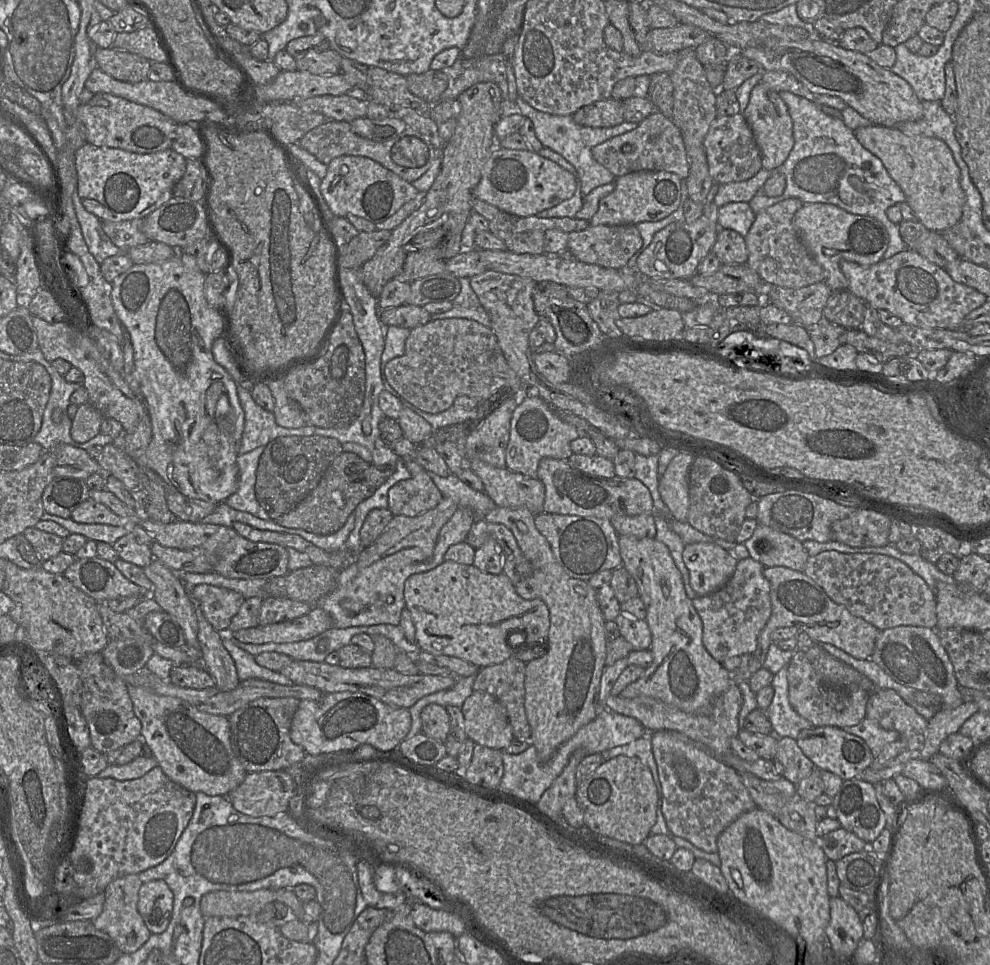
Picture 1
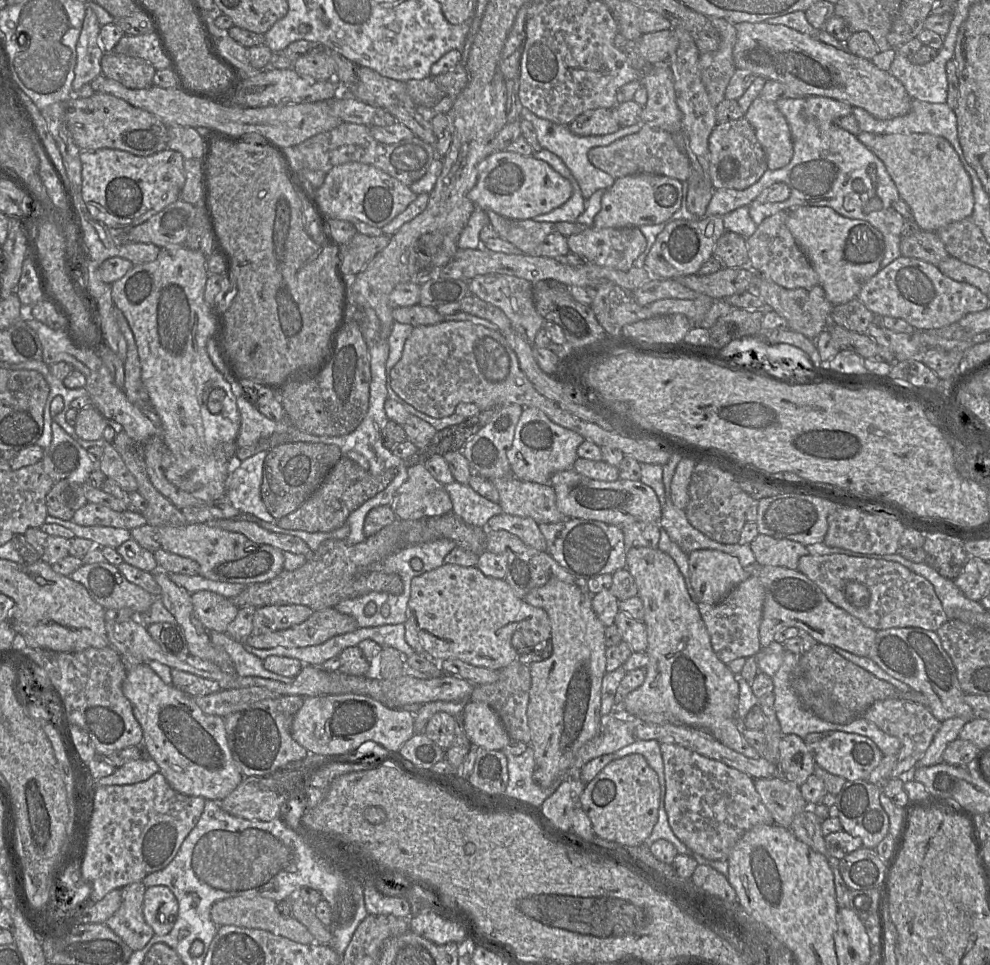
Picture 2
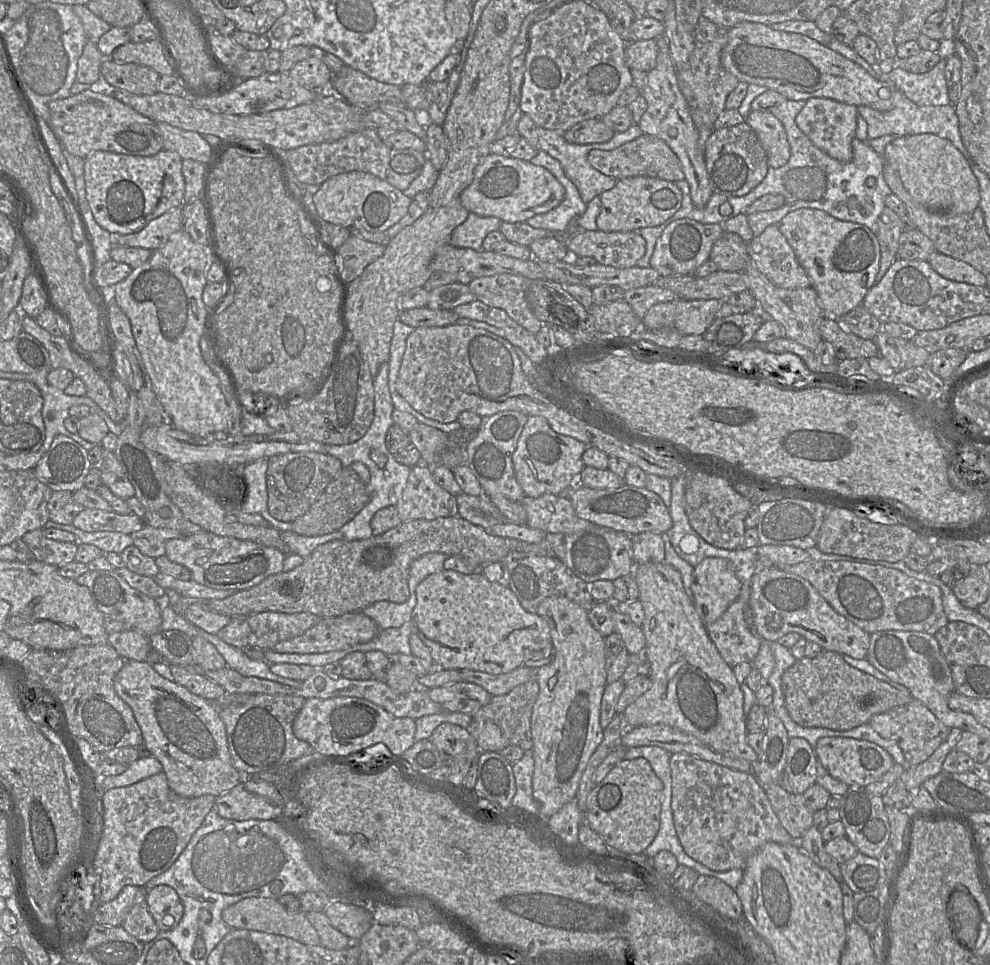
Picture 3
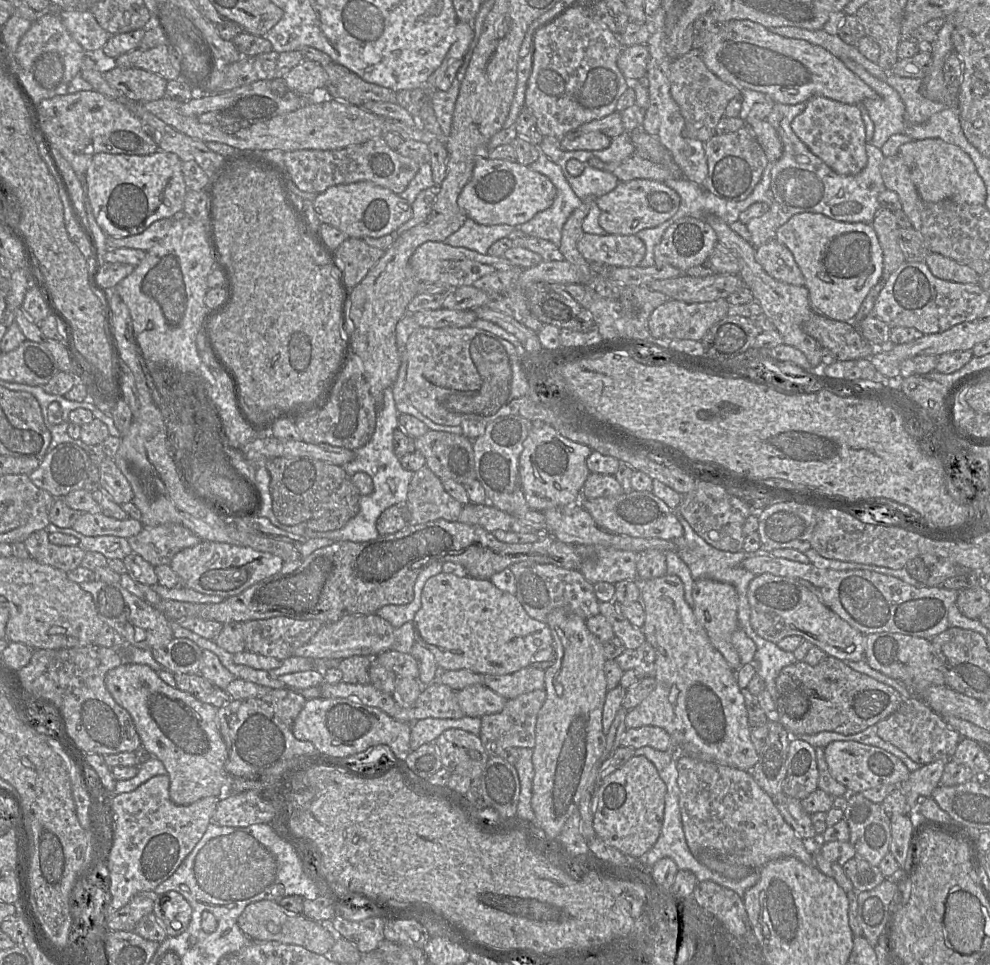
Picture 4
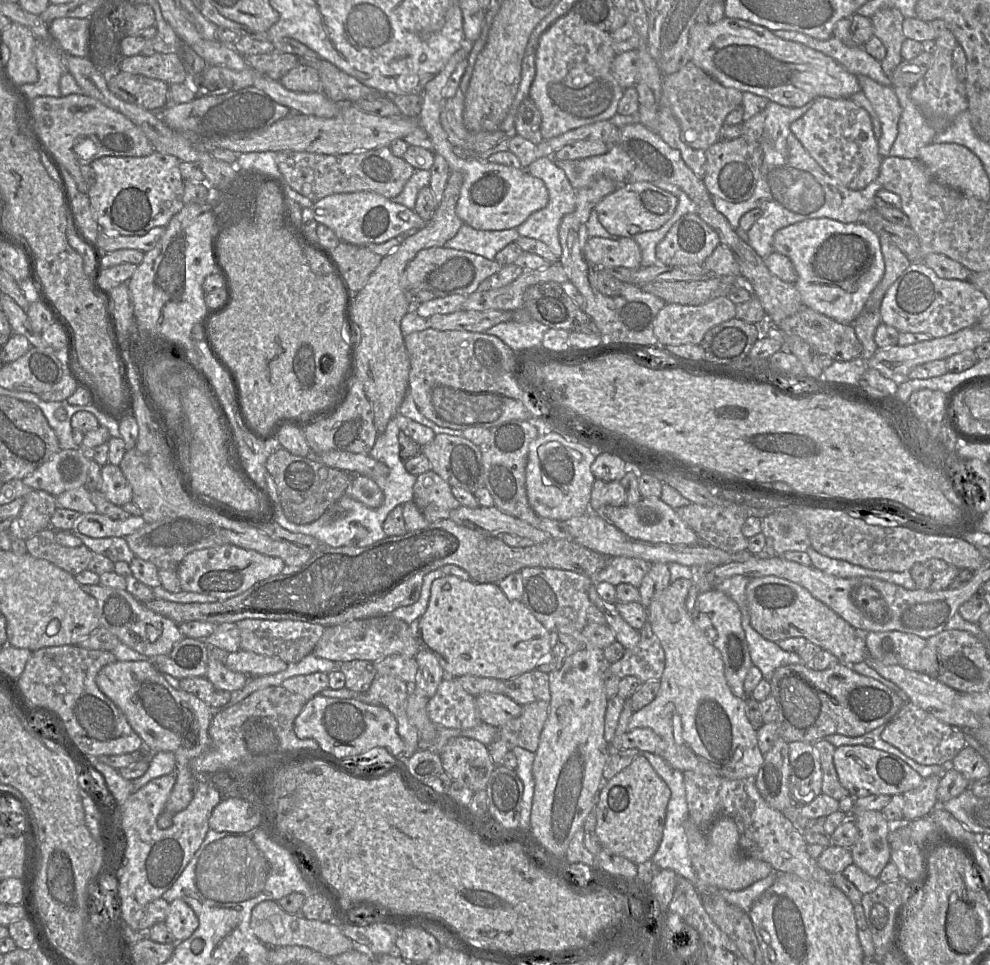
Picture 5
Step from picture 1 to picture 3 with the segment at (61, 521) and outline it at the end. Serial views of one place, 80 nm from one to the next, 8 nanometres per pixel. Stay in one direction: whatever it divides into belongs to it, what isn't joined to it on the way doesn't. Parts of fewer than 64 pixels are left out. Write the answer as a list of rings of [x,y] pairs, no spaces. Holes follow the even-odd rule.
[[[48,520],[43,529],[58,528],[73,533],[79,543],[91,544],[98,547],[103,554],[114,552],[119,555],[130,545],[133,544],[132,537],[128,534],[111,531],[86,532],[76,528],[73,524],[60,524]]]

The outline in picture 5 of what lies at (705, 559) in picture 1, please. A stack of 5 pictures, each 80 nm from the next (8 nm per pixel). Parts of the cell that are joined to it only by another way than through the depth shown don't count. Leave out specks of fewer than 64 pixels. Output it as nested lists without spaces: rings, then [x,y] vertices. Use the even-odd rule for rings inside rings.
[[[710,588],[696,596],[692,620],[699,631],[721,654],[724,674],[732,693],[739,698],[747,698],[744,681],[753,666],[744,630],[741,625],[741,612],[729,596],[716,588]]]

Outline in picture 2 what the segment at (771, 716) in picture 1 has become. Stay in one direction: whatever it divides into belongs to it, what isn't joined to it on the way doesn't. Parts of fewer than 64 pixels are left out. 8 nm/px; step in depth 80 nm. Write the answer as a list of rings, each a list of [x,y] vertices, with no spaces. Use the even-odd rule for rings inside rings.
[[[786,650],[781,666],[772,677],[774,709],[782,733],[795,734],[804,739],[809,733],[841,731],[842,724],[824,721],[803,707],[791,686],[791,675],[799,655]]]

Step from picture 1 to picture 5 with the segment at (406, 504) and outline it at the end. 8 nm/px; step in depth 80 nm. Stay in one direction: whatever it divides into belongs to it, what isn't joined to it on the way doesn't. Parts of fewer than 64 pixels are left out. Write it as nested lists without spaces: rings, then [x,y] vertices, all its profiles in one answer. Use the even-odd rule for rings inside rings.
[[[432,470],[426,471],[416,477],[413,486],[412,501],[430,523],[448,519],[450,511],[461,506],[453,496],[451,486]]]

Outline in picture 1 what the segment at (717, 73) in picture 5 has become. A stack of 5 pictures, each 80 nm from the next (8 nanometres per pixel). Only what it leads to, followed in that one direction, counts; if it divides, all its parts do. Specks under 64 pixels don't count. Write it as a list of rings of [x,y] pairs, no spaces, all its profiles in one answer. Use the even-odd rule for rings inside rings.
[[[813,33],[810,38],[806,38],[799,41],[792,41],[789,39],[769,36],[765,38],[759,45],[742,49],[741,53],[745,57],[756,61],[760,65],[762,71],[784,71],[789,73],[801,84],[803,84],[812,94],[815,94],[815,95],[826,94],[826,95],[831,95],[831,96],[836,96],[841,98],[842,100],[845,101],[845,103],[848,106],[854,108],[859,114],[861,114],[864,118],[868,119],[872,124],[892,128],[908,121],[919,120],[923,117],[924,112],[923,112],[922,101],[916,96],[912,87],[903,78],[894,74],[890,69],[879,66],[877,63],[872,61],[867,55],[862,54],[860,52],[844,49],[841,46],[838,46],[836,42],[831,42],[826,39],[814,38]]]

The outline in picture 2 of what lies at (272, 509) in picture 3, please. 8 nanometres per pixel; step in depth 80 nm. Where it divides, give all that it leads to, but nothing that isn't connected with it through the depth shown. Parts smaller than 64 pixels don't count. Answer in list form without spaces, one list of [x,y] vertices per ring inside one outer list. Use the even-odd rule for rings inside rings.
[[[288,442],[270,448],[264,460],[261,483],[261,498],[268,512],[278,520],[298,509],[341,457],[338,446],[321,442]]]

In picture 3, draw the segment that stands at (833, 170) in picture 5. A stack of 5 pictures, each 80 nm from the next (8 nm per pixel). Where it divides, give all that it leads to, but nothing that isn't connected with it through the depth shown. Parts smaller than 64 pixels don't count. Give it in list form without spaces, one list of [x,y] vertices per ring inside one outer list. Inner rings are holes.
[[[813,97],[806,100],[795,122],[817,148],[840,162],[849,162],[853,158],[852,140],[856,138],[857,116],[858,109],[854,105],[830,98]]]

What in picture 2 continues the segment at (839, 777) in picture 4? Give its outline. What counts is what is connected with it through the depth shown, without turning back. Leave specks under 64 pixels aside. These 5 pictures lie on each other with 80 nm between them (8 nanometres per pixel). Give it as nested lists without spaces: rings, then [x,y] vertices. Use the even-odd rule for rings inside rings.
[[[844,731],[813,732],[809,733],[803,740],[817,765],[847,781],[868,780],[871,772],[884,756],[871,739],[855,733]]]

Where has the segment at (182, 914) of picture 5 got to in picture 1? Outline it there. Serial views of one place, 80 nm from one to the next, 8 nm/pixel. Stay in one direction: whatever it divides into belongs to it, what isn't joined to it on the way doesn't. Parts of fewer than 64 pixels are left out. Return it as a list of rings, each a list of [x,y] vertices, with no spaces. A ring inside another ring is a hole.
[[[163,880],[142,883],[138,893],[138,911],[152,934],[163,933],[171,920],[173,893]]]

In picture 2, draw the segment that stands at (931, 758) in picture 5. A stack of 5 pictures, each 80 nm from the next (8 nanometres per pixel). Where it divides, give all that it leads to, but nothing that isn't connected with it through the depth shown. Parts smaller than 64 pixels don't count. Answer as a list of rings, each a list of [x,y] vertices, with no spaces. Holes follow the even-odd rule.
[[[896,698],[875,701],[864,712],[863,717],[886,734],[894,736],[900,741],[897,763],[892,770],[891,778],[905,778],[911,775],[942,723],[935,718],[927,706]]]

